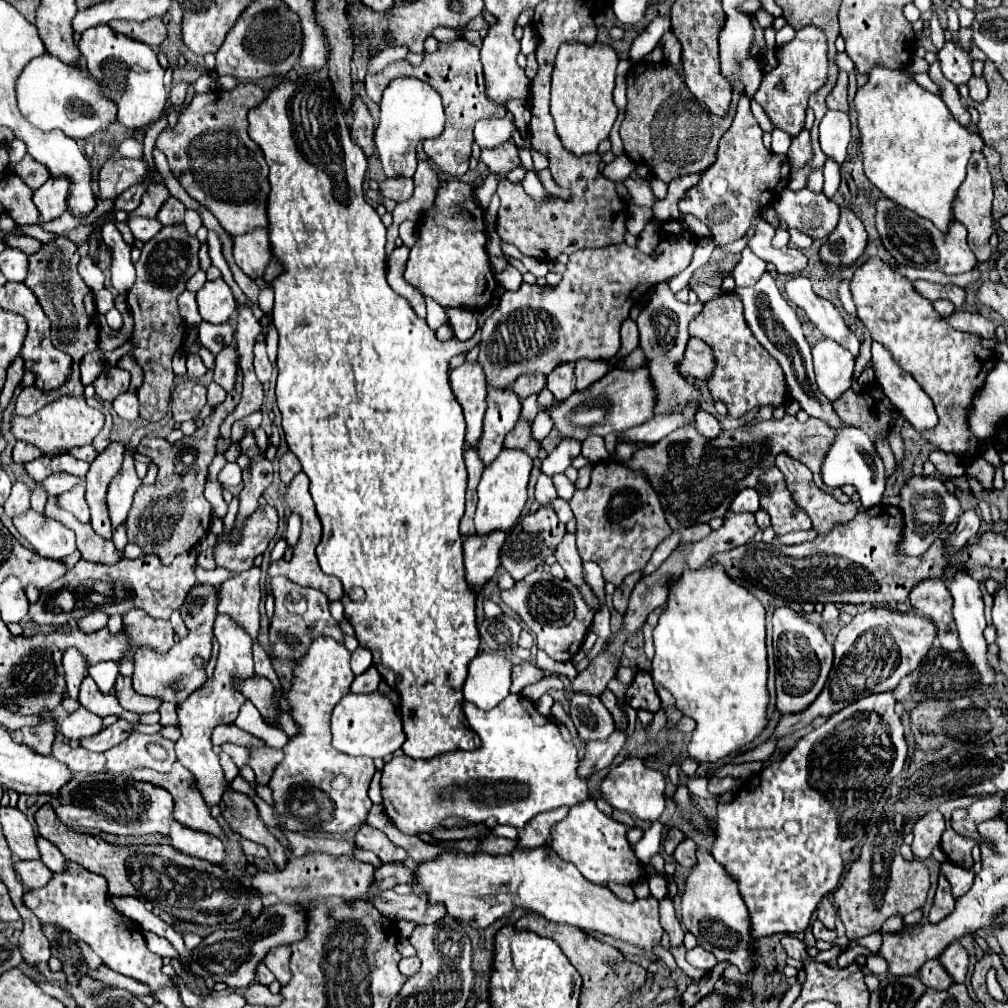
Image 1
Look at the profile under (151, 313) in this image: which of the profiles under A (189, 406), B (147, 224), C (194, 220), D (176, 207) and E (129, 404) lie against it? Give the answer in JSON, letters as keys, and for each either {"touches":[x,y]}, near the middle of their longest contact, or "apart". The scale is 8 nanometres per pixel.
{"A":{"touches":[170,397]},"B":{"touches":[155,235]},"C":{"touches":[187,230]},"D":{"touches":[172,224]},"E":{"touches":[138,405]}}

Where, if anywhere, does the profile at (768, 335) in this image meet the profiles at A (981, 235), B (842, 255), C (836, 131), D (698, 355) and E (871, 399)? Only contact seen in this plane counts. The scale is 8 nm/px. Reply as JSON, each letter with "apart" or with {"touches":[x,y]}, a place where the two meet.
{"A":"apart","B":"apart","C":"apart","D":"apart","E":{"touches":[838,417]}}

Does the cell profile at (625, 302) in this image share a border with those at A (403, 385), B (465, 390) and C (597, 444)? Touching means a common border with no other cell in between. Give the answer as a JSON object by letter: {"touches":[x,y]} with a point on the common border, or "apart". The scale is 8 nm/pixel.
{"A":{"touches":[481,336]},"B":{"touches":[483,373]},"C":"apart"}

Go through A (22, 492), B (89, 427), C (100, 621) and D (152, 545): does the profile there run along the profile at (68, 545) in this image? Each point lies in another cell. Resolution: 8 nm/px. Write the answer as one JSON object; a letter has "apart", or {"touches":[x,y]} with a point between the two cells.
{"A":{"touches":[22,513]},"B":"apart","C":"apart","D":"apart"}

